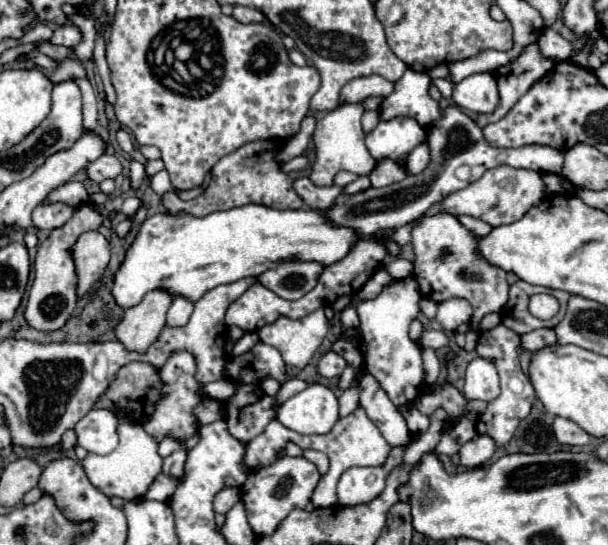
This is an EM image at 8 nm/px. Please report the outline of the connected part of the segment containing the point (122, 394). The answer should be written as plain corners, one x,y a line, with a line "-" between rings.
131,362
123,366
115,380
109,384
109,388
99,396
93,408
107,408
111,412
127,412
129,418
137,424
145,424
151,414
155,412
155,404
163,398
163,382
159,376
159,370
153,364
145,362

